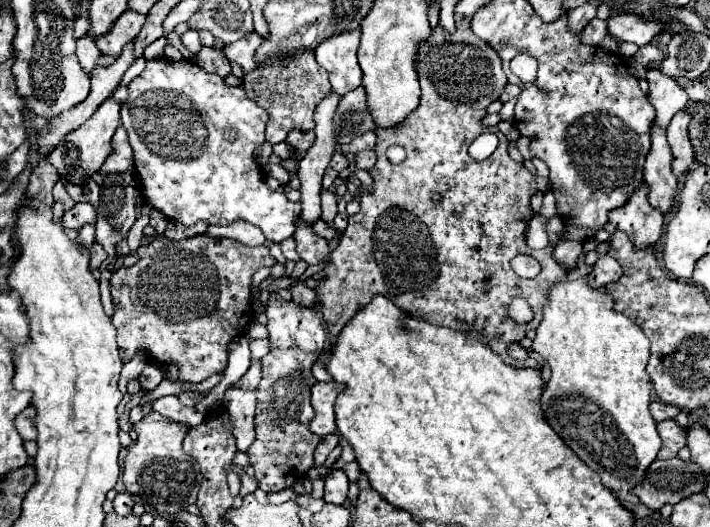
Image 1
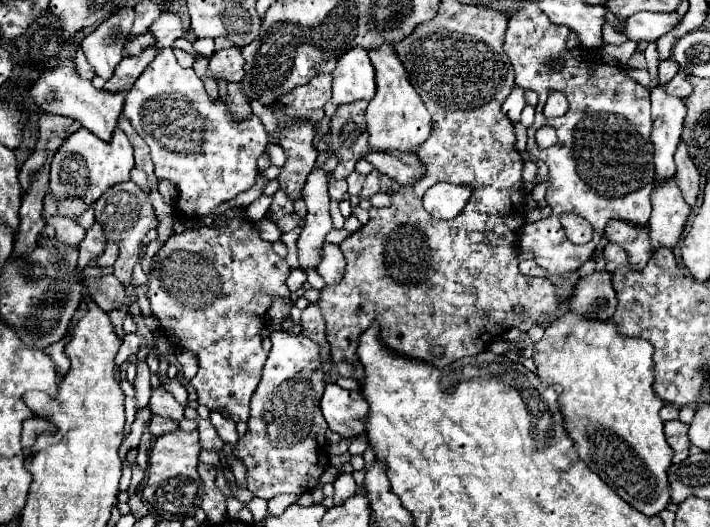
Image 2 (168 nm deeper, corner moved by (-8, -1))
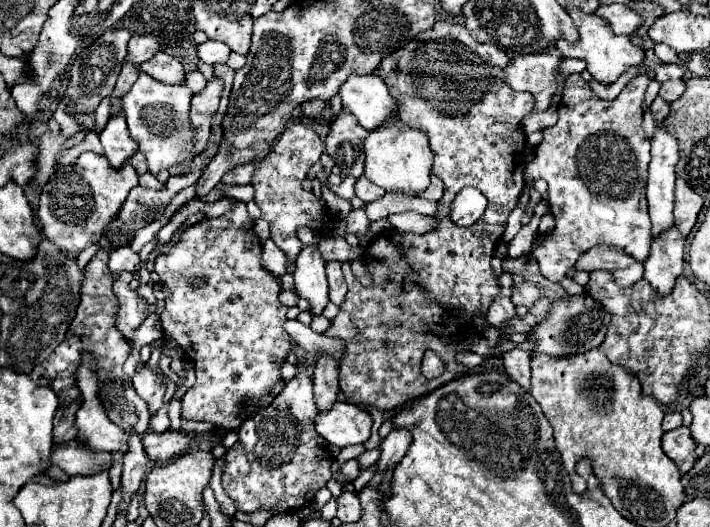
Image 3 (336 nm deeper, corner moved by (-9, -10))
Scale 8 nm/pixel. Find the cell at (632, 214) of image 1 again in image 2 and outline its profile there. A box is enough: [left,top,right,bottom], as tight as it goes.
[605,220,653,270]

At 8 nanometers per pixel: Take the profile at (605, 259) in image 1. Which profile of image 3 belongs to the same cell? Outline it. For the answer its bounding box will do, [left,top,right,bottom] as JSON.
[526,293,610,357]

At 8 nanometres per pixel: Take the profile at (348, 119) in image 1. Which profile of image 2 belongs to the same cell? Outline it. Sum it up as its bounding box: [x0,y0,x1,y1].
[331,102,367,160]

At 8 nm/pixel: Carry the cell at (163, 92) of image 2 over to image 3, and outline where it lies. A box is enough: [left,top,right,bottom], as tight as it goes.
[124,73,194,175]

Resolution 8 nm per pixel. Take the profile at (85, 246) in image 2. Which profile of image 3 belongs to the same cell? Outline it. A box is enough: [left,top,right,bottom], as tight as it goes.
[30,247,152,445]

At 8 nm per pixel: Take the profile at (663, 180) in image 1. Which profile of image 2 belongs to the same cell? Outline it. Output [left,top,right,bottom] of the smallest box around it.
[649,176,691,248]

